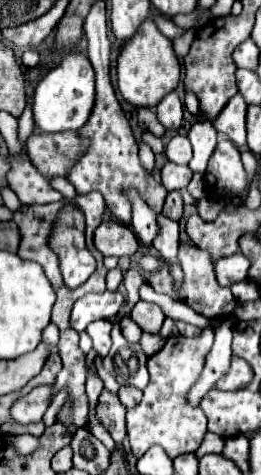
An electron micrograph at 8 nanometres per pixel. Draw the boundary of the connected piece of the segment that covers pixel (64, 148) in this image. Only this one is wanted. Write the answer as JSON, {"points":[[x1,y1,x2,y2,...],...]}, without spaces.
{"points":[[36,131,26,141,26,153,32,165,46,177,66,177,74,163,88,151,90,139,80,137,74,131,62,131,56,135,40,135]]}

